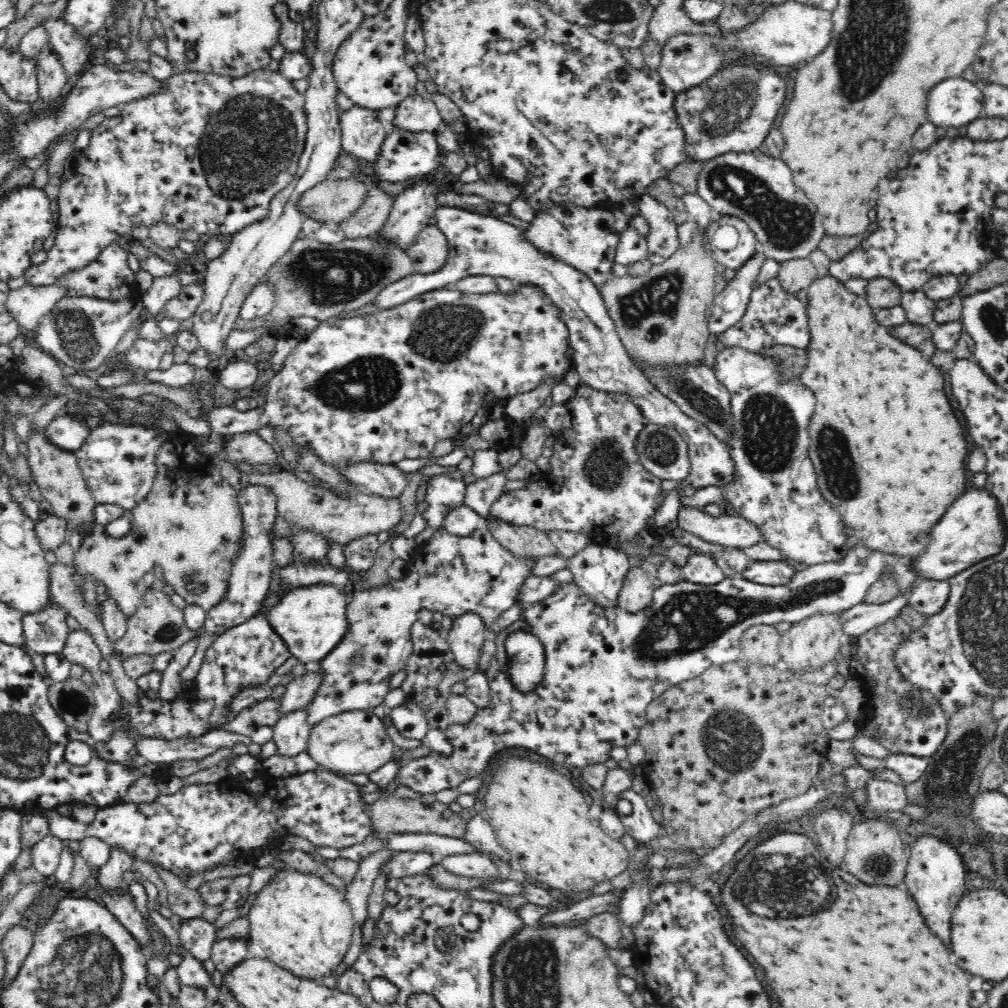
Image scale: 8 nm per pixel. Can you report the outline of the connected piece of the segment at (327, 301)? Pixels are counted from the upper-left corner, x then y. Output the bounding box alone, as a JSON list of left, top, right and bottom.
[259,237,414,320]

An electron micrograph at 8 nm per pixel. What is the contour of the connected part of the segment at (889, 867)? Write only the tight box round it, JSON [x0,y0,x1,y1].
[843,820,909,886]

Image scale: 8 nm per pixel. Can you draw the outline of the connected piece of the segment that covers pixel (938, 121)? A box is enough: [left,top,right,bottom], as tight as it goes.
[926,77,983,126]

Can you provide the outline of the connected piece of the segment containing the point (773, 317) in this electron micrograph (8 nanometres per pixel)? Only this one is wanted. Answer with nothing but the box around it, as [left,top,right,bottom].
[718,277,812,353]

